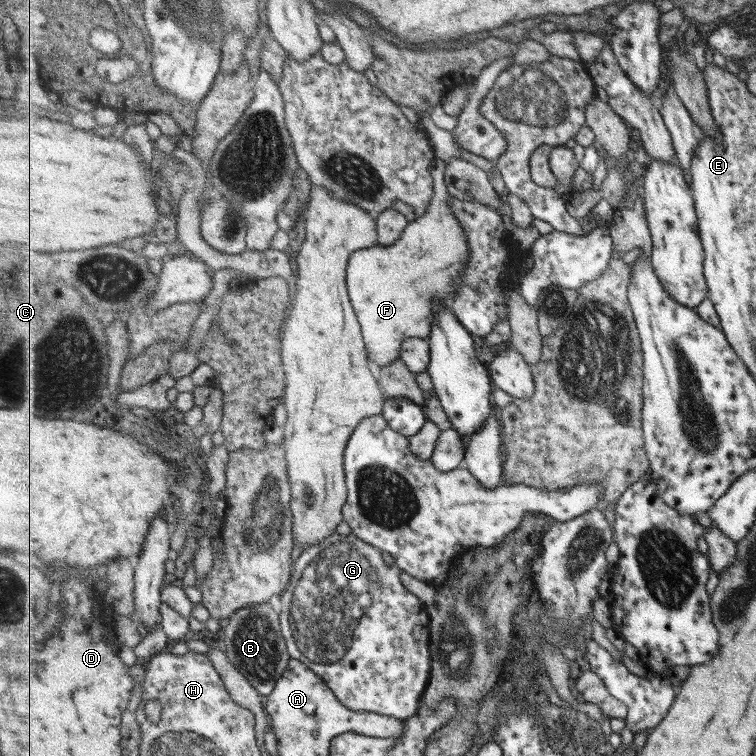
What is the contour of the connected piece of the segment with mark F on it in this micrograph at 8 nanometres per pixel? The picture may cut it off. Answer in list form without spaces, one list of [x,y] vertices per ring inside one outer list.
[[[438,158],[434,169],[435,195],[431,199],[431,207],[425,215],[411,221],[403,235],[391,246],[381,244],[371,248],[363,248],[351,255],[347,270],[347,288],[350,292],[351,303],[361,323],[362,333],[366,341],[366,350],[370,361],[380,366],[390,366],[400,358],[402,344],[409,337],[429,338],[433,327],[433,308],[437,300],[449,304],[455,294],[461,290],[461,282],[471,259],[469,239],[462,222],[457,219],[455,211],[449,203],[450,192],[446,188],[446,162]]]

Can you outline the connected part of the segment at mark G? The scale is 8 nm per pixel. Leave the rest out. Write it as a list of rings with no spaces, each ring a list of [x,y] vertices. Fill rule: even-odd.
[[[352,530],[345,536],[335,532],[333,536],[323,539],[317,545],[311,545],[311,547],[307,547],[307,549],[301,552],[294,570],[291,571],[289,585],[278,596],[280,597],[281,605],[279,613],[281,634],[285,638],[287,652],[289,652],[293,659],[301,660],[311,670],[314,670],[333,689],[340,702],[349,709],[359,712],[377,712],[386,716],[407,720],[417,714],[419,708],[421,708],[422,697],[430,684],[434,660],[430,649],[431,634],[429,628],[431,619],[426,610],[427,605],[403,586],[403,582],[401,582],[402,572],[404,571],[399,568],[396,562],[391,565],[385,562],[383,549],[379,549],[375,545],[360,539]]]

